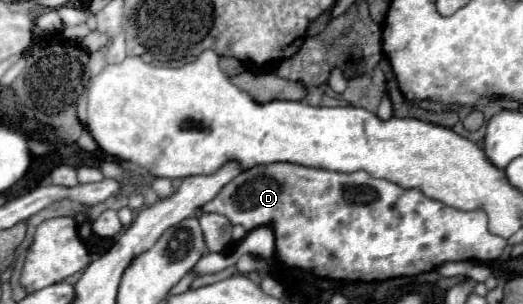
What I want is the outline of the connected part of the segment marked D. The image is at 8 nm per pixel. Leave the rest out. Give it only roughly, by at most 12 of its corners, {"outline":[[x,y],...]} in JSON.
{"outline":[[241,171],[201,211],[339,281],[495,261],[483,209],[363,171]]}

